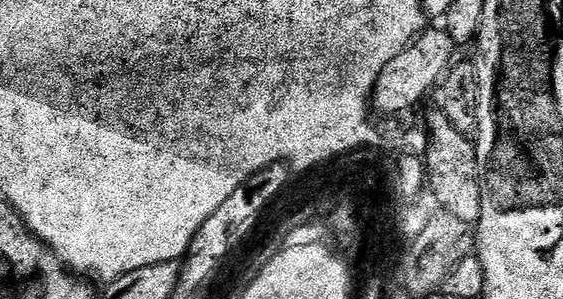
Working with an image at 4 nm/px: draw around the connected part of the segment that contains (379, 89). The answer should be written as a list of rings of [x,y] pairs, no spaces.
[[[427,27],[422,30],[414,39],[413,45],[410,45],[404,51],[400,51],[400,55],[396,55],[396,59],[392,59],[392,63],[388,63],[388,67],[384,67],[384,71],[380,71],[378,82],[374,85],[372,94],[373,108],[378,108],[382,115],[390,115],[386,113],[402,113],[405,109],[410,109],[413,105],[418,105],[426,97],[426,92],[436,86],[443,80],[444,74],[450,69],[452,62],[455,60],[454,52],[456,46],[454,41],[450,38],[450,34],[446,32],[445,28]]]

